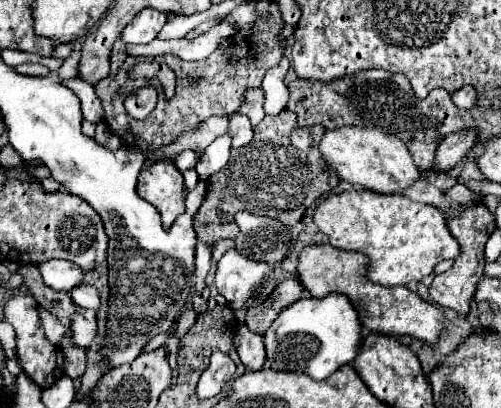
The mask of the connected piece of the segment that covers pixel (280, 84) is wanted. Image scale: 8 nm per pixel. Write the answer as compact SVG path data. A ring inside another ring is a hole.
M283 55L281 63L275 65L271 71L267 71L263 79L263 91L265 91L265 113L277 115L285 109L289 91L285 87L285 75L289 69L289 60Z

